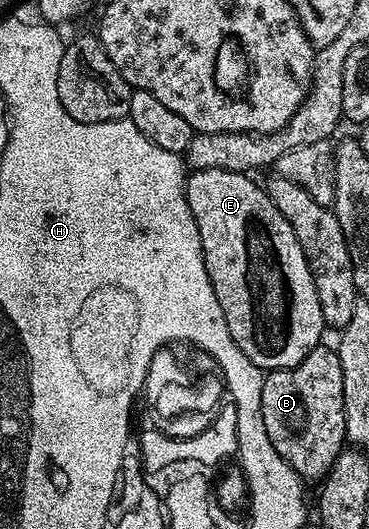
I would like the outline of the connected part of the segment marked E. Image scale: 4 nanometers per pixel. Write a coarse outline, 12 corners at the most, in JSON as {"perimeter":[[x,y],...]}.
{"perimeter":[[195,170],[185,195],[235,344],[262,372],[327,327],[264,185]]}

